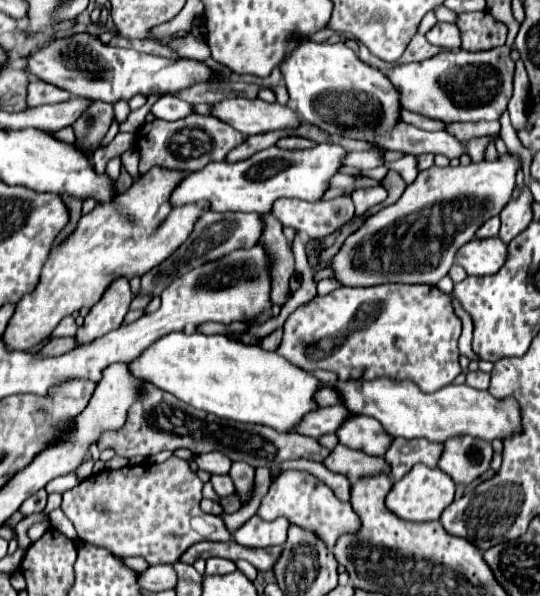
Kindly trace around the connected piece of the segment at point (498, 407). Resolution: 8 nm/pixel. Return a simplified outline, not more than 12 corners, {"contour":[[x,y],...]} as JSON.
{"contour":[[313,372],[391,436],[485,442],[521,432],[515,398],[467,384],[413,382]]}

